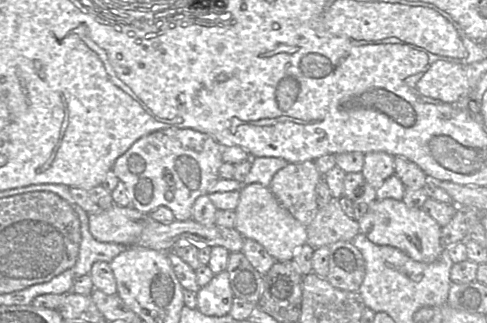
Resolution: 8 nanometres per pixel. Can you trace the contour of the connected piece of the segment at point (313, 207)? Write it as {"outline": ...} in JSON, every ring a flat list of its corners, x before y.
{"outline":[[314,161,288,163,273,176,269,189,295,219,308,226,319,210,316,187,322,178]]}

